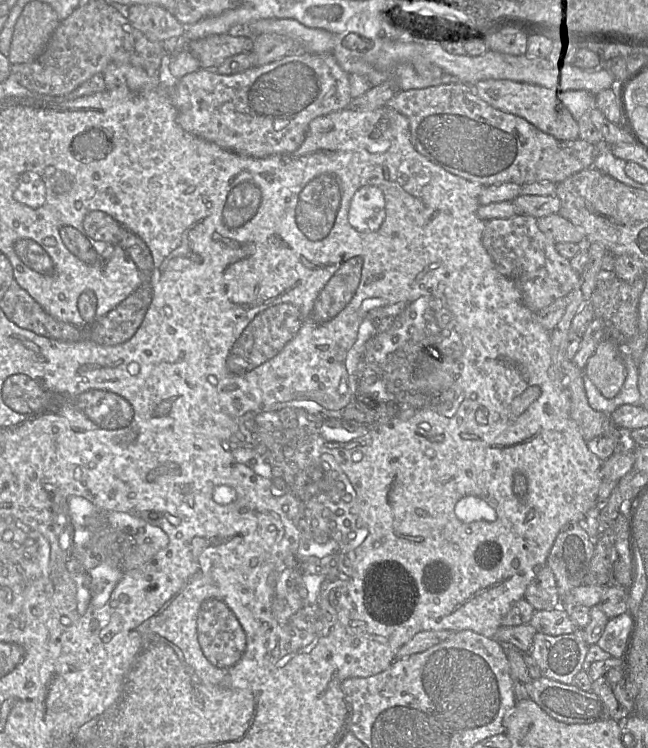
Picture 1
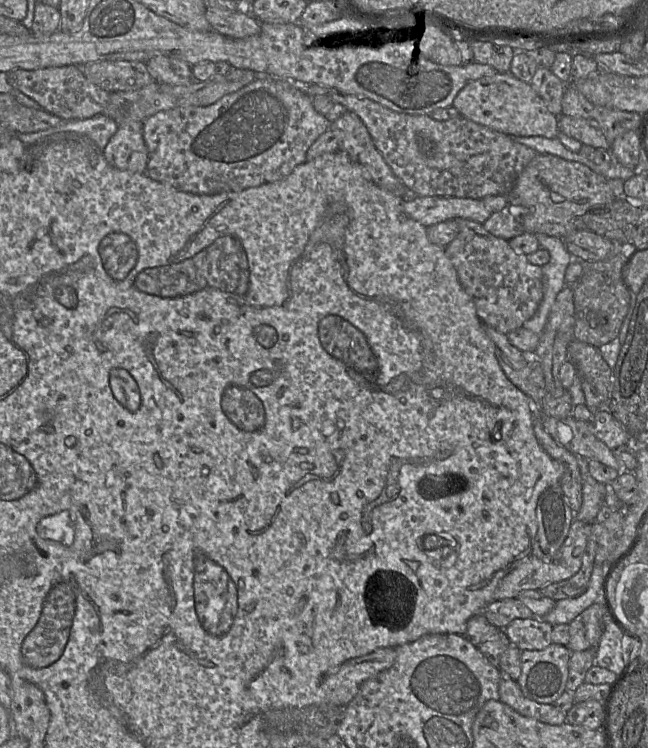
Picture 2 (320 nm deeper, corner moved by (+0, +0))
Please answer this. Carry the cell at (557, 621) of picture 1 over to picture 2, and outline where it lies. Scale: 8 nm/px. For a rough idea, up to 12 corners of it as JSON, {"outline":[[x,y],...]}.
{"outline":[[541,617],[516,619],[504,630],[511,646],[543,650],[553,626]]}

